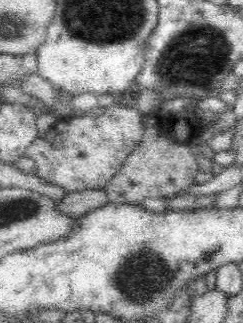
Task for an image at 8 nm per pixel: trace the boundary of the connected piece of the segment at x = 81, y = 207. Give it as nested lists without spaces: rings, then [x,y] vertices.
[[[86,189],[78,192],[65,193],[61,201],[56,202],[55,209],[61,215],[75,219],[83,216],[97,206],[105,205],[107,198],[103,189]]]

